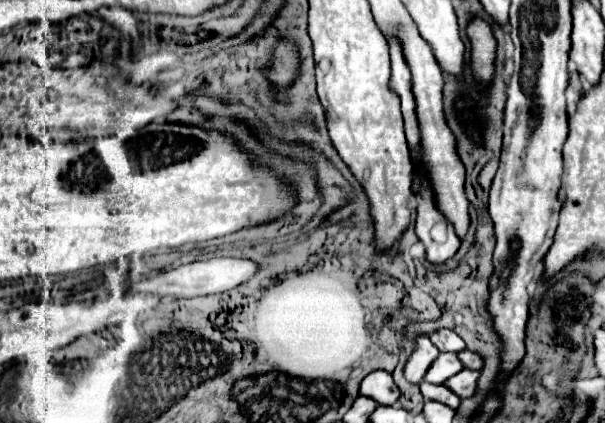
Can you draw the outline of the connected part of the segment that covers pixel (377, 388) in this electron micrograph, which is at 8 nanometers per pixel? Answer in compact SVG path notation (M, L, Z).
M376 370L368 374L360 384L360 394L374 398L378 404L396 404L400 398L400 388L396 386L394 378L386 370Z

